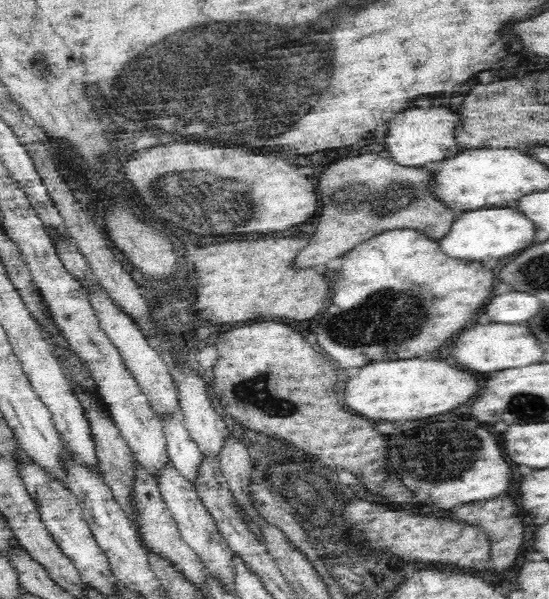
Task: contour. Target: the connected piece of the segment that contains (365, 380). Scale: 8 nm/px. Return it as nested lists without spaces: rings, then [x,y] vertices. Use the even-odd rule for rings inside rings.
[[[394,360],[394,362],[374,362],[358,370],[342,386],[342,406],[366,420],[380,422],[400,422],[418,420],[426,416],[436,416],[454,406],[468,402],[478,392],[478,382],[470,373],[448,366],[444,360]]]

